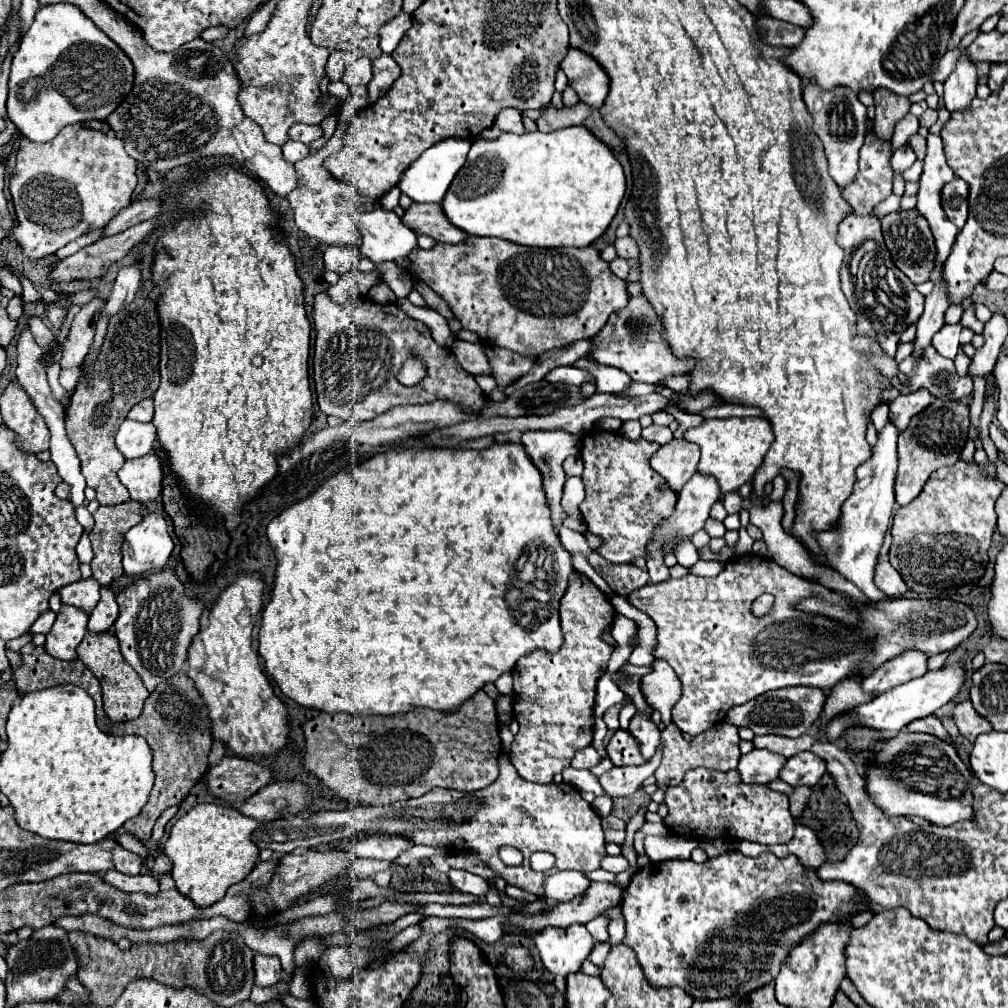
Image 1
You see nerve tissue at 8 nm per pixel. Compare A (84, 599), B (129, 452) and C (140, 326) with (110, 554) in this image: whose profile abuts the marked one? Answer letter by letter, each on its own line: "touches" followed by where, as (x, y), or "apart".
A: touches (96, 580)
B: apart
C: touches (115, 504)

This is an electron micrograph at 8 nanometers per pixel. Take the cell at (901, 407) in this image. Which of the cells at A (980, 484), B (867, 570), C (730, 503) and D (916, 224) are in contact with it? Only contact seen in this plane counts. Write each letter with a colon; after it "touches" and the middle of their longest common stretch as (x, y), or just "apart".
A: apart
B: touches (894, 426)
C: apart
D: apart

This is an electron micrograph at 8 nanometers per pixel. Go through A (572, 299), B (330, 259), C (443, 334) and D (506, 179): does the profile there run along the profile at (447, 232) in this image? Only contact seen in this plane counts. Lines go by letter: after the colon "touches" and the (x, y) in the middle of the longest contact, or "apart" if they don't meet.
A: touches (452, 243)
B: apart
C: apart
D: touches (450, 222)

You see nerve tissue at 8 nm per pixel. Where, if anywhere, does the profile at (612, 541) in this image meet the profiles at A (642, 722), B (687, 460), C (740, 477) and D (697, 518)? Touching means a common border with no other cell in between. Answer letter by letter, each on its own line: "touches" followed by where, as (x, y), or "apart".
A: apart
B: touches (658, 474)
C: apart
D: touches (657, 525)

